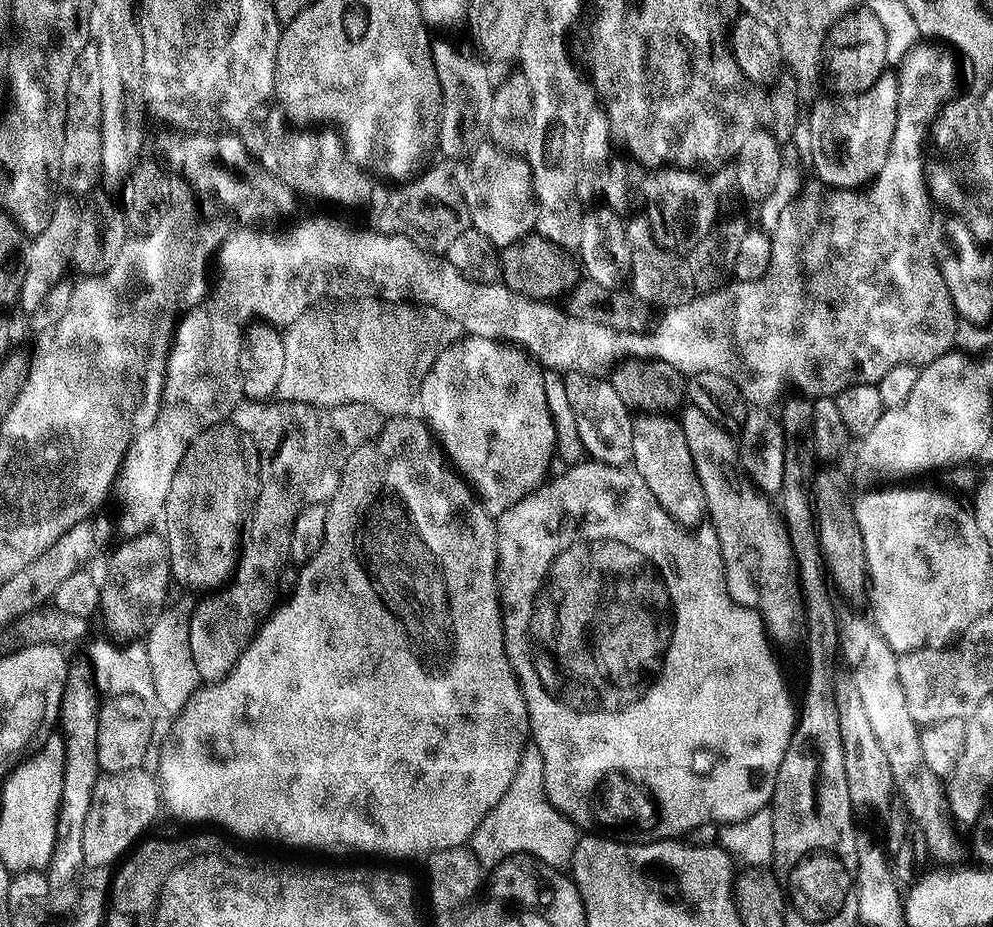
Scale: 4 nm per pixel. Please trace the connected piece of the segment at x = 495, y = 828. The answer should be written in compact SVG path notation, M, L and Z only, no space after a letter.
M530 742L525 746L518 762L518 774L514 774L510 790L502 794L498 806L494 806L494 810L490 810L486 818L482 818L478 830L474 830L472 835L470 847L481 868L495 869L496 865L521 854L556 868L564 868L571 863L578 829L549 802L545 782L546 770L542 766L542 750L538 750L538 746Z

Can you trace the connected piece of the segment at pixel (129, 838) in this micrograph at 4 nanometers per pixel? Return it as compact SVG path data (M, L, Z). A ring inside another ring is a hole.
M143 767L103 773L98 782L94 782L90 811L86 814L86 830L82 830L84 868L115 865L145 835L143 832L155 822L159 812L162 812L160 785L153 773L144 771Z

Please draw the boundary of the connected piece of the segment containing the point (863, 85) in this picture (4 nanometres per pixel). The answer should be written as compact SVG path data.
M853 10L843 16L828 31L826 41L826 72L832 75L832 84L840 92L859 94L866 91L889 67L886 60L886 33L881 22L867 10Z

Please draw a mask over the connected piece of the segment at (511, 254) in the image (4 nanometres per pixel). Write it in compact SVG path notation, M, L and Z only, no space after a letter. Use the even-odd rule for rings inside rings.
M539 234L523 236L518 242L499 249L499 254L503 284L531 300L555 301L555 296L563 297L571 292L582 279L582 268L577 257Z

